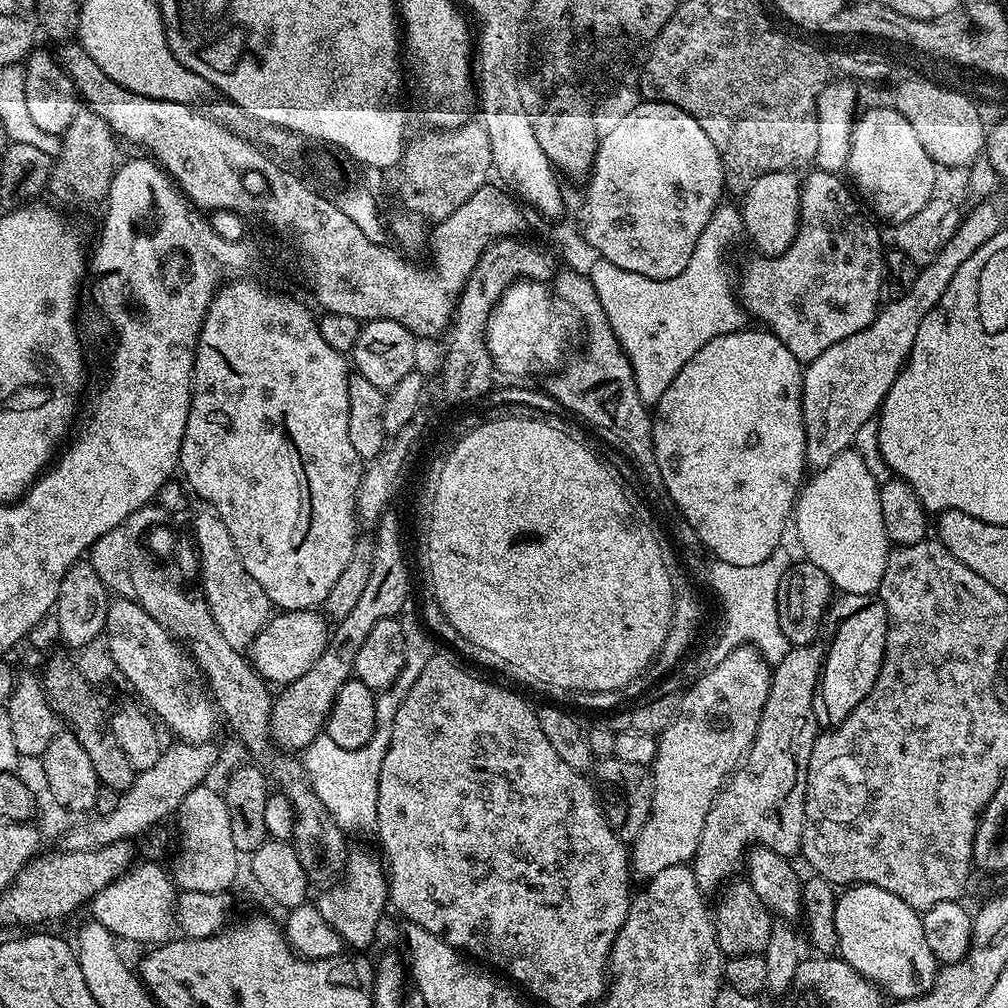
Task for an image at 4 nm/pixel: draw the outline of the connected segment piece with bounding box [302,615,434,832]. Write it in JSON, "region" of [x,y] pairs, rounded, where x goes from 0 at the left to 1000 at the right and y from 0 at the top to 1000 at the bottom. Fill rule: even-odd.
{"region":[[[404,611],[397,615],[401,630],[401,660],[393,676],[373,690],[373,727],[369,729],[367,736],[363,736],[363,740],[358,742],[343,744],[335,740],[335,736],[331,736],[324,728],[318,728],[300,746],[302,769],[309,776],[312,788],[315,788],[319,800],[323,800],[325,807],[342,823],[354,821],[355,824],[361,825],[364,821],[365,824],[372,822],[375,808],[375,772],[379,756],[383,752],[383,744],[387,740],[391,708],[395,708],[399,692],[403,692],[407,681],[415,677],[415,669],[419,669],[423,657],[427,657],[431,649],[429,635],[421,628],[423,623],[418,612]]]}

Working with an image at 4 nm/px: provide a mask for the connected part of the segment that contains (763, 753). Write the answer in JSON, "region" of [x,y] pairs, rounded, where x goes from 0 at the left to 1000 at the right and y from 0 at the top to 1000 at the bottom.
{"region":[[[813,638],[786,641],[780,651],[766,663],[764,688],[760,692],[748,736],[742,741],[736,757],[722,771],[700,808],[700,819],[696,819],[692,843],[685,854],[695,885],[709,886],[715,878],[725,874],[733,866],[730,865],[733,861],[735,864],[740,846],[747,839],[763,841],[779,851],[789,850],[794,845],[794,836],[798,830],[798,797],[802,794],[802,753],[812,729],[810,689],[815,674],[817,648],[818,644]]]}

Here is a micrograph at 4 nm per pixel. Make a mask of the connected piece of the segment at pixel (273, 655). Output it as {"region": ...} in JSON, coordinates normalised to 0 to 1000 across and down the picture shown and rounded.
{"region":[[[309,603],[291,607],[279,606],[271,610],[256,629],[256,633],[252,633],[248,644],[248,658],[267,680],[290,679],[296,673],[300,673],[300,669],[304,669],[304,665],[308,665],[308,661],[312,661],[315,653],[319,653],[326,630],[327,619],[320,606]]]}

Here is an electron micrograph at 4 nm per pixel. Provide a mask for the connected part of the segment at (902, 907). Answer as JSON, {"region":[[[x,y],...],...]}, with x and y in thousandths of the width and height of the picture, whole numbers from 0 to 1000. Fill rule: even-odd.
{"region":[[[846,877],[829,890],[827,919],[831,923],[831,948],[851,966],[864,972],[874,985],[885,987],[886,993],[902,992],[922,984],[929,973],[931,953],[919,936],[915,909],[899,899],[891,887],[866,877]]]}

